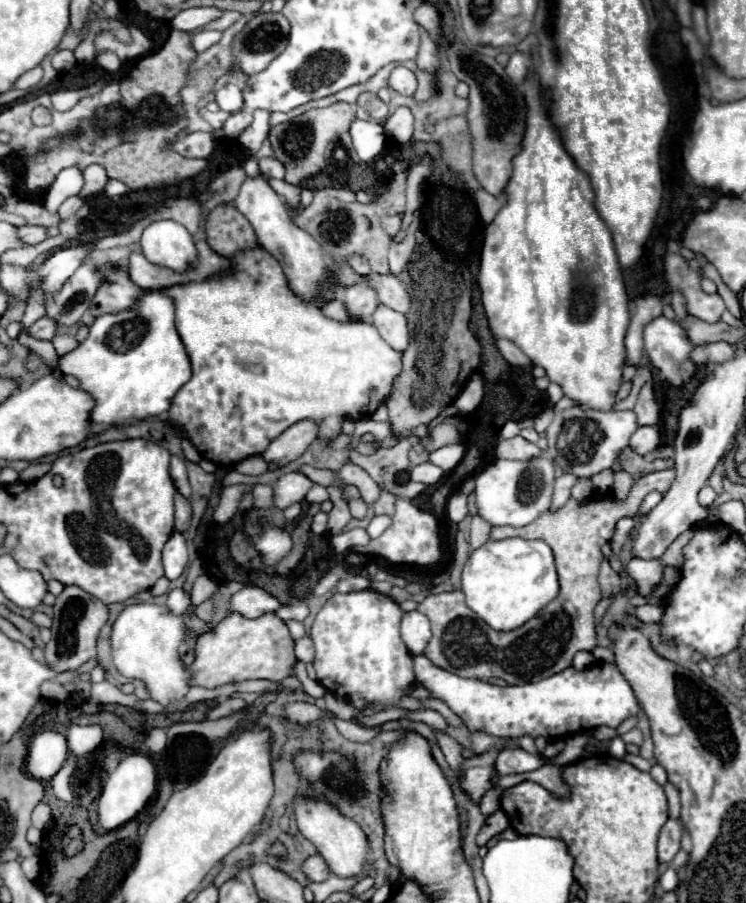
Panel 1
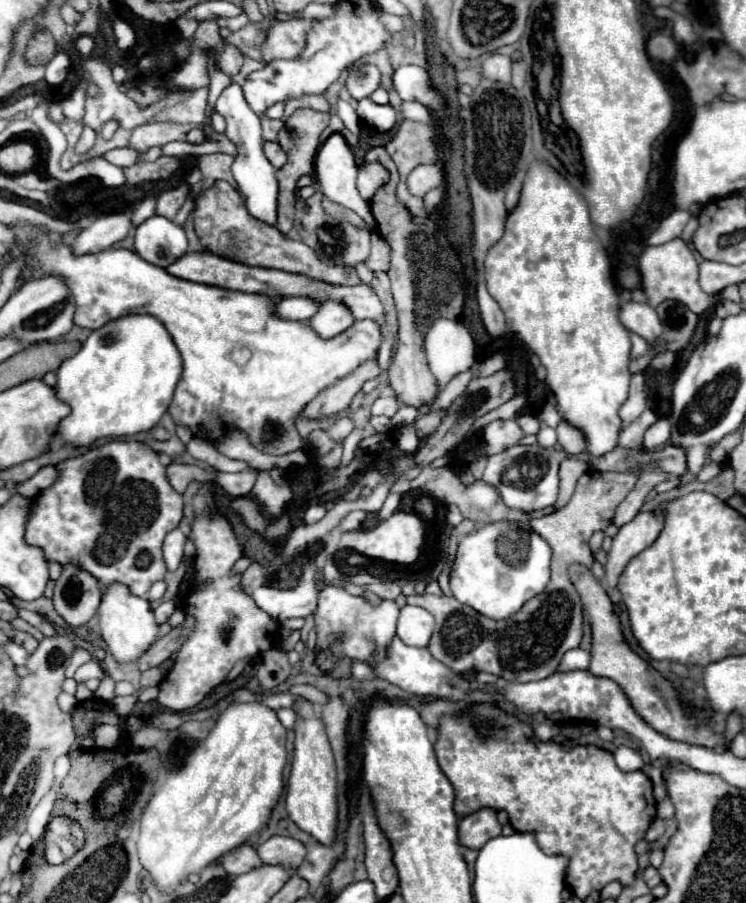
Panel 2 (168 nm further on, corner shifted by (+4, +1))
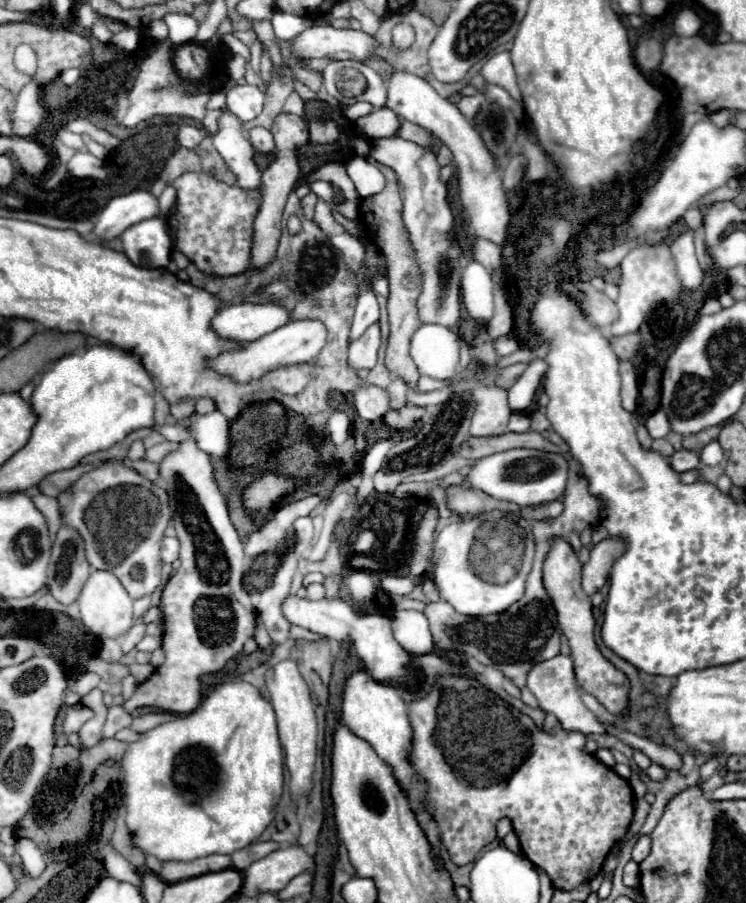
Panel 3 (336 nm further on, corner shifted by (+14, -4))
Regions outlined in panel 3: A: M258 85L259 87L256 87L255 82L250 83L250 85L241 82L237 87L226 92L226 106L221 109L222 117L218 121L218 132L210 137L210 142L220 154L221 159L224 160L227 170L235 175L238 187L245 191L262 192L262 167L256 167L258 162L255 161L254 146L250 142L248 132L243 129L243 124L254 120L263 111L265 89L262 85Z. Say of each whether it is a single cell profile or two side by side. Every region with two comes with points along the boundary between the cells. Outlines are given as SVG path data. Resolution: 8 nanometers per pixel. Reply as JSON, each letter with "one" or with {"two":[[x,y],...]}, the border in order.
{"A":{"two":[[225,106],[235,114],[243,123]]}}

